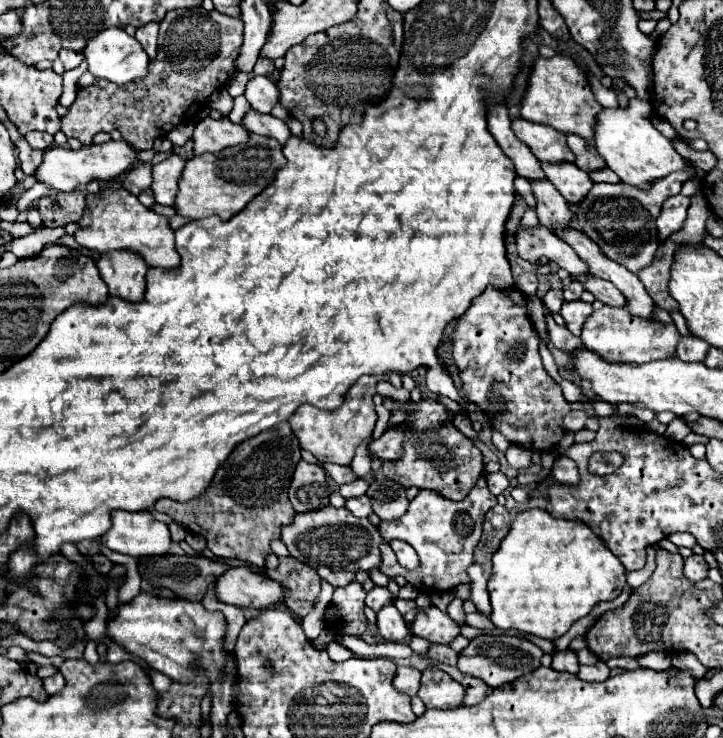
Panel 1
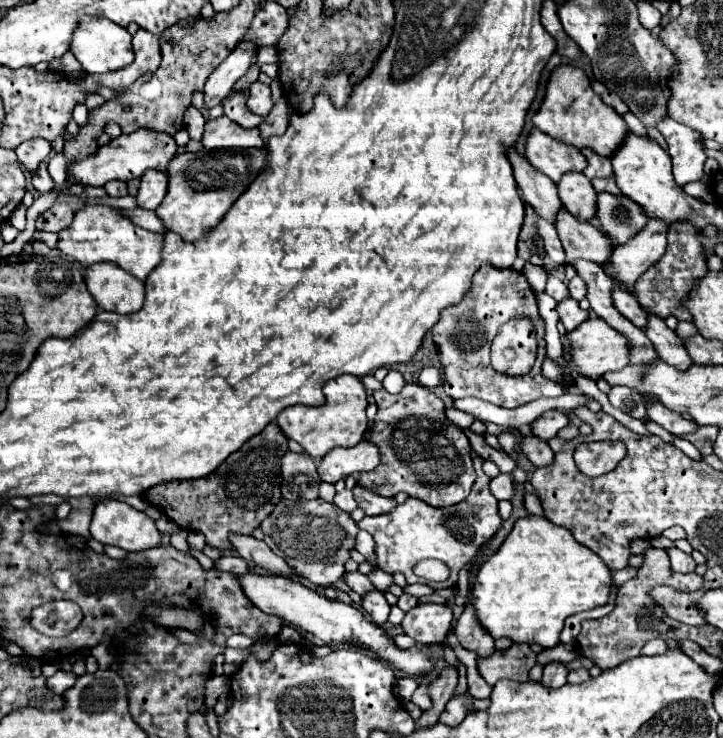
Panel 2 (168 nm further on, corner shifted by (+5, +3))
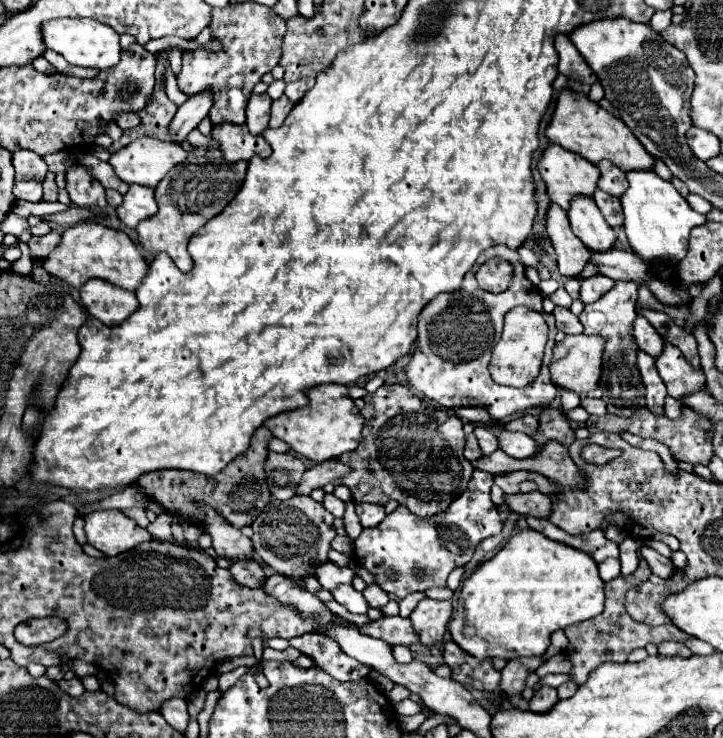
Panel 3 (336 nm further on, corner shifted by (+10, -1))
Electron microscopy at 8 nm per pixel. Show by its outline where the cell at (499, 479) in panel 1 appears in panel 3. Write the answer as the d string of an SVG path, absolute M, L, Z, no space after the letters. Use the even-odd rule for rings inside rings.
M538 491L534 493L518 493L518 495L506 495L506 505L520 513L520 515L534 515L538 519L548 519L552 513L552 501L548 495L542 495Z

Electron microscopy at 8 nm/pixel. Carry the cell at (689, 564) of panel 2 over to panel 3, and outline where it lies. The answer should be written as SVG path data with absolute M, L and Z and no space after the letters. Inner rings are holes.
M640 547L640 555L642 555L642 559L650 565L652 573L660 575L662 579L672 577L672 569L674 569L674 565L672 565L672 561L670 561L668 557L660 555L660 553L654 551L652 547Z

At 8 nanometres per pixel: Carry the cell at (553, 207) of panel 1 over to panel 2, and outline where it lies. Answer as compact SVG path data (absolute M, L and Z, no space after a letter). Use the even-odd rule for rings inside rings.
M563 207L555 215L555 229L567 255L565 263L577 257L601 263L613 253L613 243L599 229L585 221L579 221Z

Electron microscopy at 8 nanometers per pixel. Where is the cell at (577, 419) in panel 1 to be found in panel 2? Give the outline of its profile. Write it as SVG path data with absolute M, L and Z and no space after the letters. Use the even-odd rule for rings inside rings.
M553 409L553 411L545 411L539 419L535 419L531 423L531 431L533 431L533 435L537 435L541 439L551 439L557 435L559 429L563 429L567 425L569 425L567 413Z

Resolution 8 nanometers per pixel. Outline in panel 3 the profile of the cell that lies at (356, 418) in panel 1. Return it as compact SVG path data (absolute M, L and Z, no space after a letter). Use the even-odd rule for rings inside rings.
M320 385L308 389L308 405L278 413L266 419L264 427L268 427L274 437L286 441L296 453L304 455L314 463L322 463L358 447L364 417L356 409L344 385Z

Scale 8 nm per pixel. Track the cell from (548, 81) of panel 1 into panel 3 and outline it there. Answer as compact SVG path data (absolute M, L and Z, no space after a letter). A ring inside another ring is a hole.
M574 91L560 93L554 117L546 129L546 135L552 143L558 143L560 147L584 157L586 161L590 161L594 165L600 163L602 159L608 159L626 173L654 169L654 159L644 149L644 145L640 141L636 141L634 133L624 125L624 121L620 121L618 117L614 117L606 109L602 109L598 103L590 101L582 93L574 93Z

